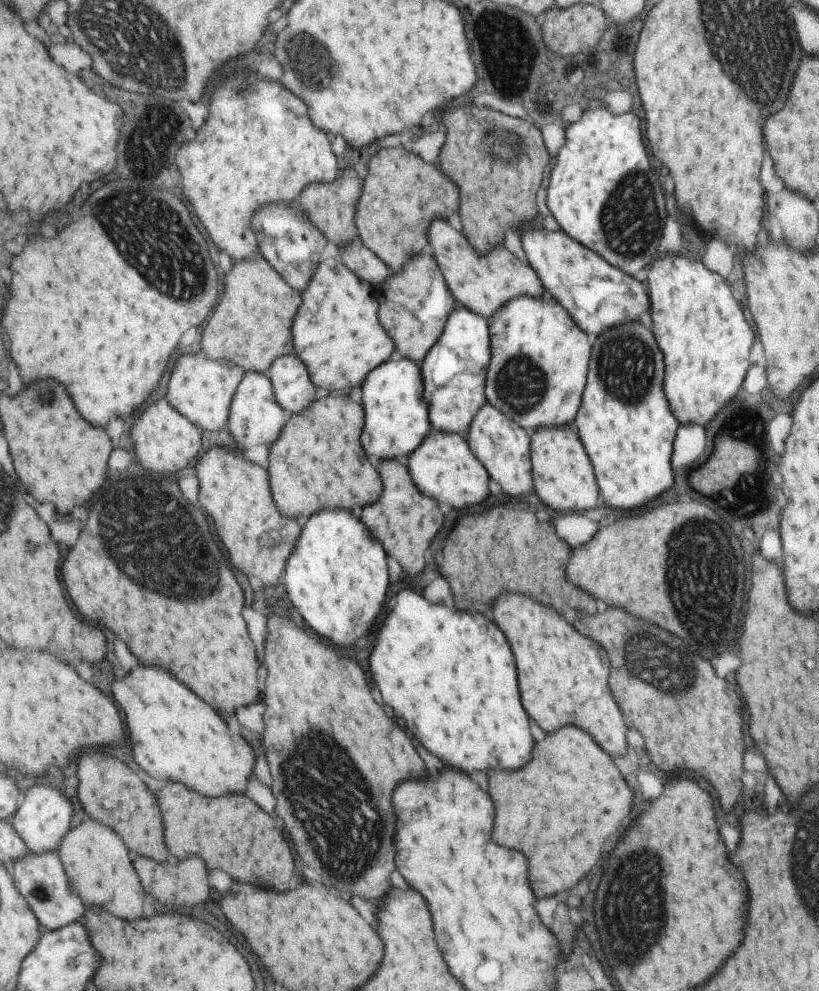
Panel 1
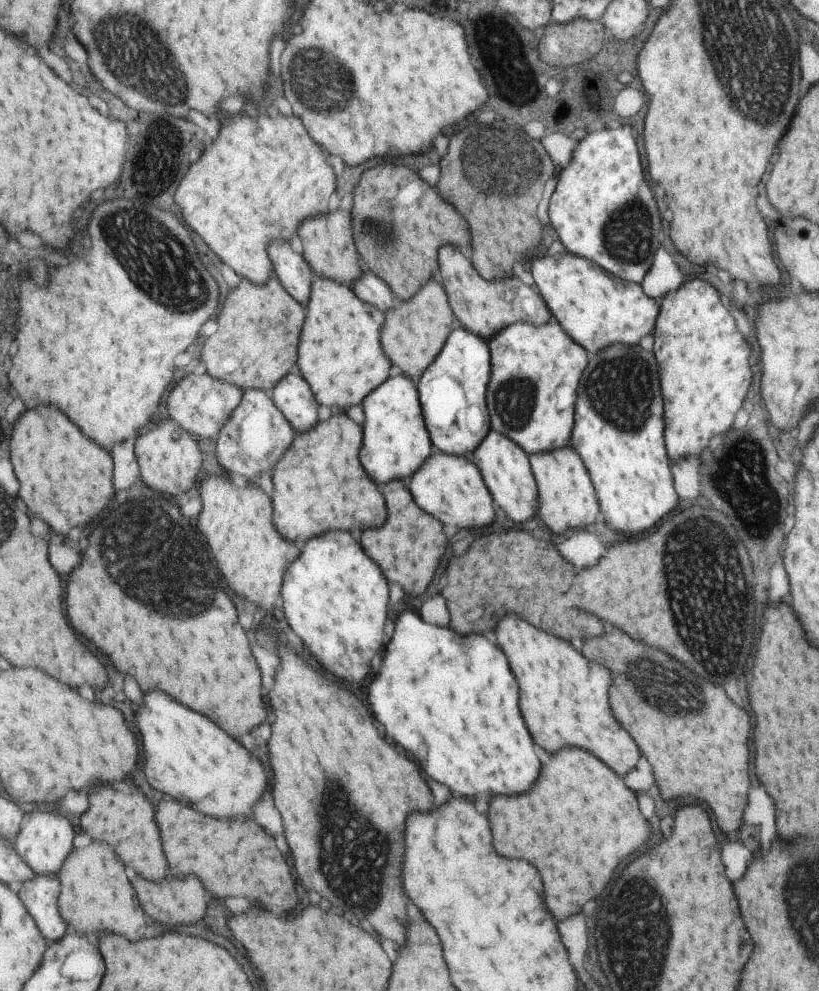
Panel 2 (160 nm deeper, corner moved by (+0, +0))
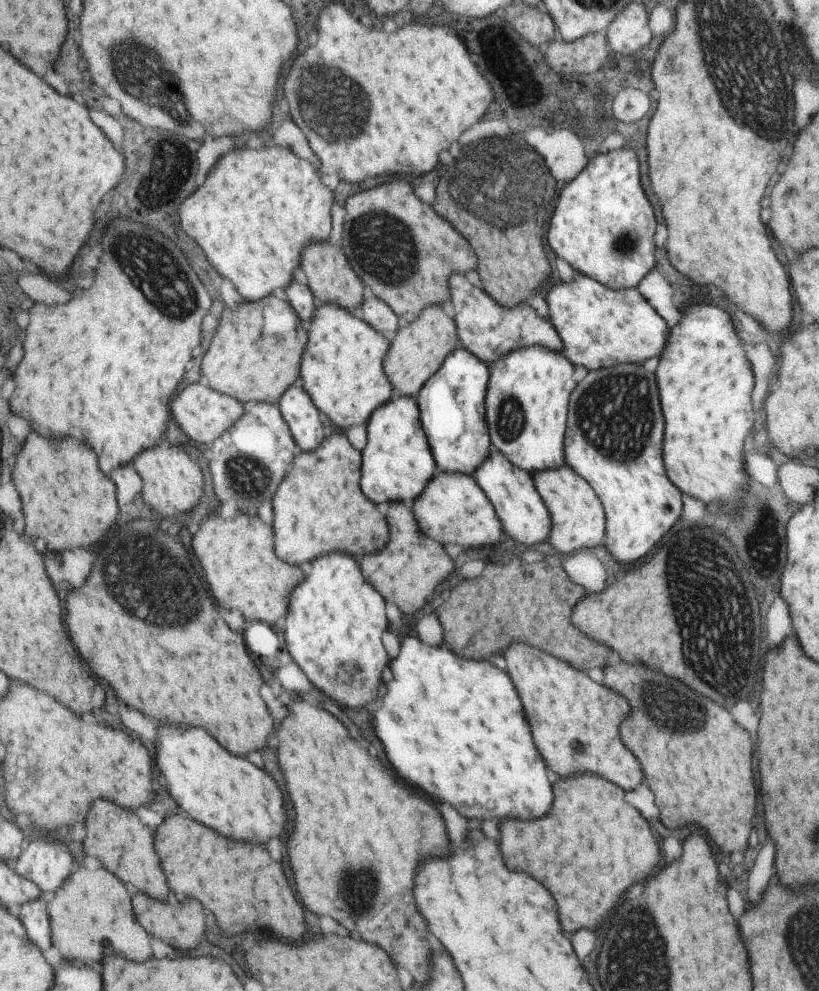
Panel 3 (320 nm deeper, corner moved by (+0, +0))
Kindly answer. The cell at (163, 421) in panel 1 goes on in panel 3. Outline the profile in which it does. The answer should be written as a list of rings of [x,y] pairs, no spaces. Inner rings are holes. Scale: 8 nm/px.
[[[174,445],[170,448],[159,448],[145,451],[143,456],[137,456],[137,472],[141,475],[144,482],[142,490],[142,496],[145,504],[157,514],[161,512],[163,516],[169,516],[169,518],[175,518],[175,516],[187,516],[189,512],[193,512],[199,502],[203,500],[205,496],[205,478],[203,478],[203,470],[199,468],[199,464],[182,449],[183,446]]]

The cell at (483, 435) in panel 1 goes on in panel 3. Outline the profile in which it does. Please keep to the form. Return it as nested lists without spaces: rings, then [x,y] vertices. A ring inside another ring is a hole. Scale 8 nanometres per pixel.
[[[495,449],[481,468],[473,474],[499,513],[503,532],[516,546],[531,550],[531,547],[536,545],[547,544],[552,520],[544,501],[536,491],[535,482],[531,482],[529,475],[519,467],[513,466],[502,452]]]

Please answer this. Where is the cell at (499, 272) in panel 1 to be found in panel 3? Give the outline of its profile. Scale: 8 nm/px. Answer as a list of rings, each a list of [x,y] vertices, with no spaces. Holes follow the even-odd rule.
[[[463,273],[453,275],[450,279],[450,286],[452,298],[449,309],[458,324],[461,347],[468,349],[489,366],[500,361],[511,351],[530,346],[543,347],[554,353],[563,354],[563,342],[556,329],[548,320],[539,318],[527,302],[512,309],[503,308],[485,290],[483,292],[473,286]]]

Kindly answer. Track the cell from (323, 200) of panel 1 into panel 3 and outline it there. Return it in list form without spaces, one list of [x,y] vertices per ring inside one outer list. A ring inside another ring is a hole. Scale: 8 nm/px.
[[[313,243],[309,247],[305,248],[305,252],[303,252],[303,263],[300,268],[307,276],[307,284],[313,291],[313,294],[319,298],[323,304],[325,303],[335,303],[338,304],[341,308],[348,310],[351,312],[359,312],[359,306],[363,306],[363,302],[366,299],[368,292],[365,292],[365,286],[363,286],[363,282],[361,282],[361,278],[355,274],[355,270],[351,268],[351,264],[349,264],[349,260],[345,258],[345,253],[342,249],[339,250],[337,246],[332,246],[328,243]]]

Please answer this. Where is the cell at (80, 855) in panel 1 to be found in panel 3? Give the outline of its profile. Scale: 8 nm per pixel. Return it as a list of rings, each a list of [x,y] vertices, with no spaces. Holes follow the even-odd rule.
[[[79,868],[69,877],[69,882],[66,881],[60,890],[49,898],[48,911],[52,920],[53,946],[60,952],[62,960],[85,965],[97,964],[97,960],[101,962],[107,954],[123,954],[127,960],[133,962],[147,962],[153,958],[151,936],[137,922],[131,896],[125,884],[105,868]]]

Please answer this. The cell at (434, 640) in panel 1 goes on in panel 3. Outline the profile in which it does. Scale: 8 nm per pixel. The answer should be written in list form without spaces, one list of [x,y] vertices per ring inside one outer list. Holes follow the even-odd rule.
[[[407,638],[401,656],[391,664],[393,680],[387,686],[383,708],[375,714],[377,734],[399,776],[413,786],[423,786],[431,798],[455,806],[471,820],[519,818],[535,820],[551,808],[551,788],[545,764],[535,750],[529,724],[523,718],[521,702],[509,678],[489,661],[473,662],[455,656],[447,648],[433,648],[419,638]]]

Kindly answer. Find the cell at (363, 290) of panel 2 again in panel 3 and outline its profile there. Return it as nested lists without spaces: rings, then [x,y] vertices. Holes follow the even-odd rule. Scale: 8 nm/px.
[[[368,293],[365,304],[361,306],[361,316],[367,324],[377,328],[379,332],[383,332],[385,336],[393,337],[397,334],[399,328],[399,317],[391,310],[389,304],[385,304],[383,300],[379,300],[377,296],[371,296]]]

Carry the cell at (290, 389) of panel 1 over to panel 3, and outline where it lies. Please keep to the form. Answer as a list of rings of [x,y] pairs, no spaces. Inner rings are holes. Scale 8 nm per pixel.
[[[291,387],[278,404],[292,429],[300,453],[316,451],[325,440],[321,413],[303,388]]]

